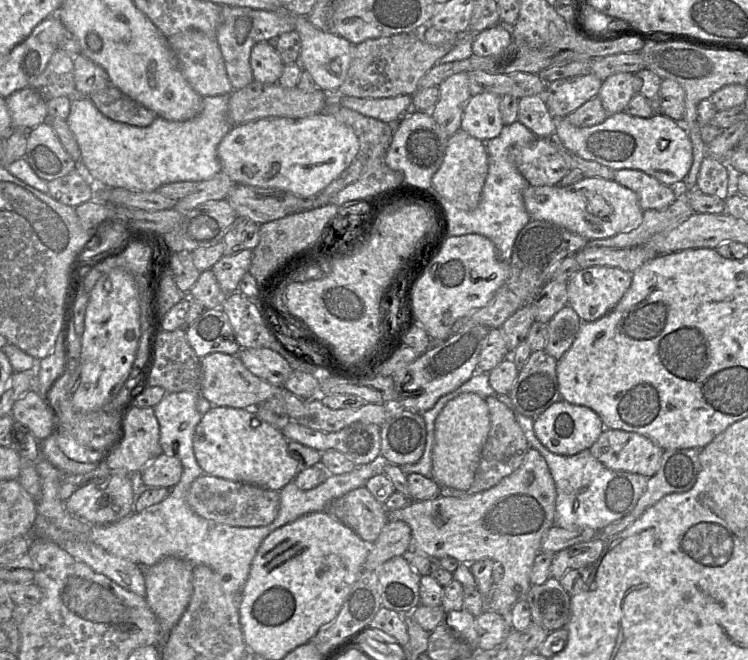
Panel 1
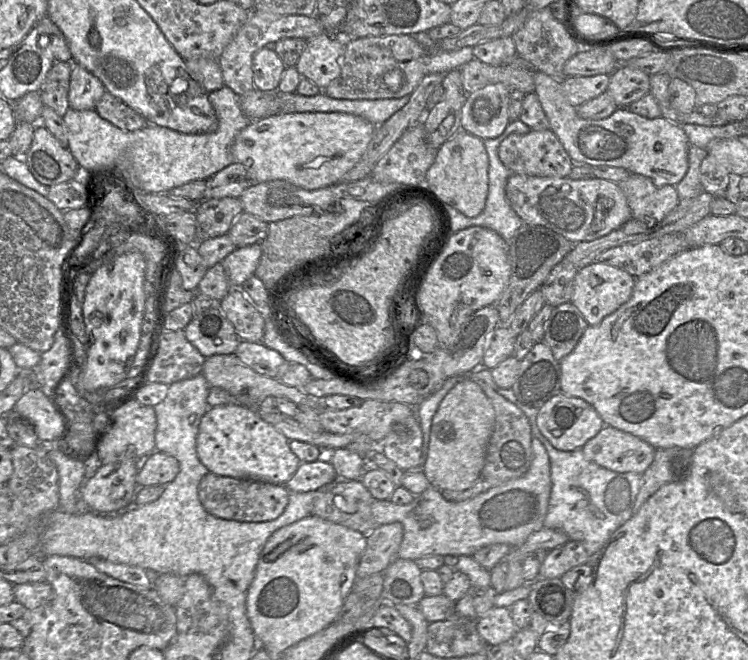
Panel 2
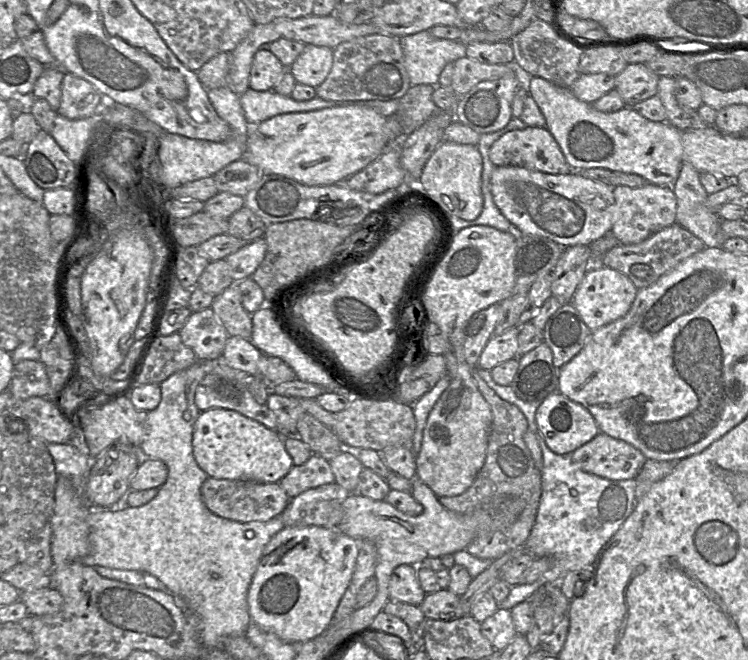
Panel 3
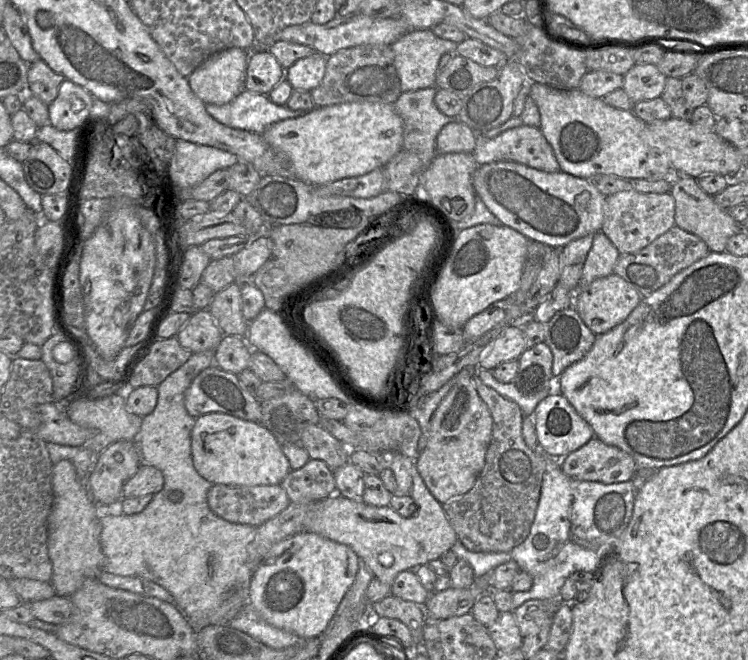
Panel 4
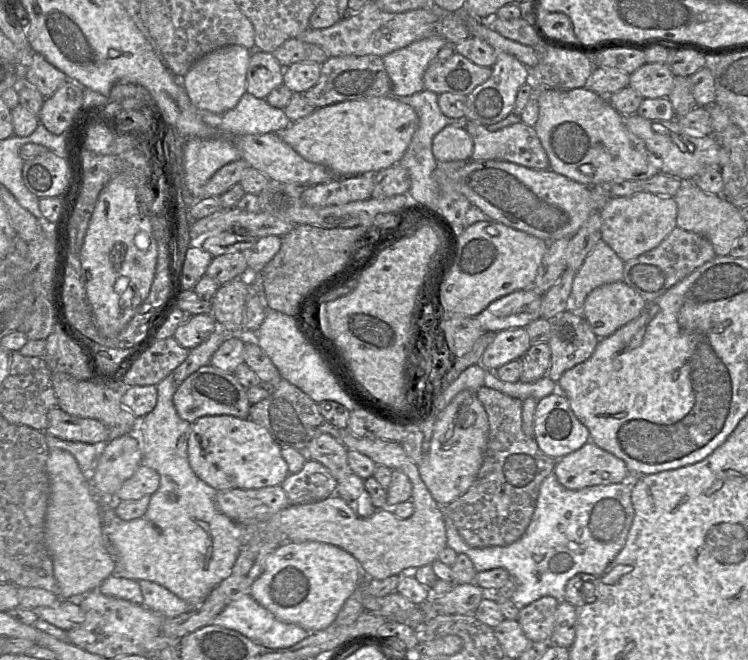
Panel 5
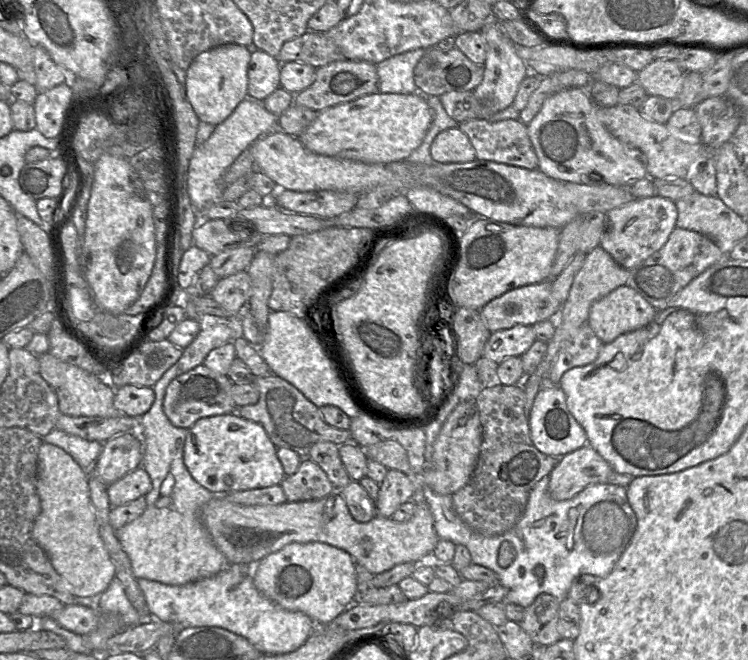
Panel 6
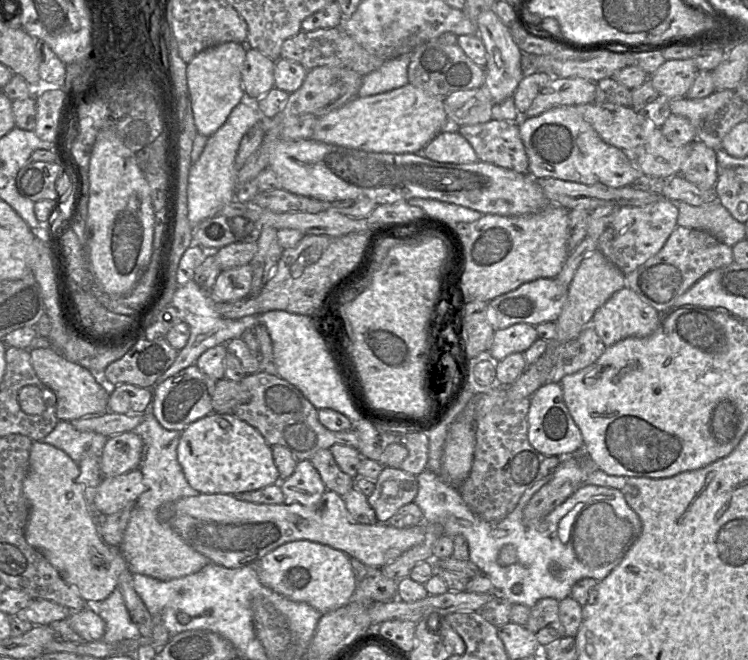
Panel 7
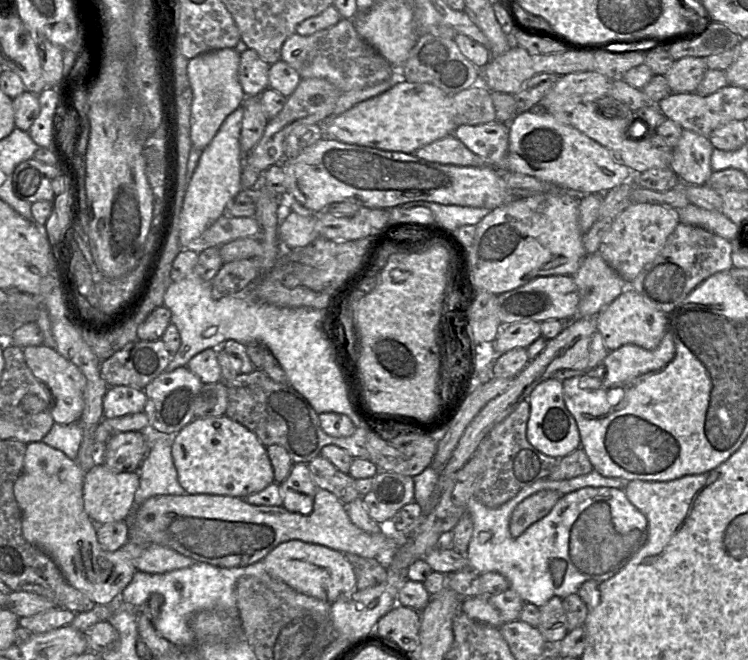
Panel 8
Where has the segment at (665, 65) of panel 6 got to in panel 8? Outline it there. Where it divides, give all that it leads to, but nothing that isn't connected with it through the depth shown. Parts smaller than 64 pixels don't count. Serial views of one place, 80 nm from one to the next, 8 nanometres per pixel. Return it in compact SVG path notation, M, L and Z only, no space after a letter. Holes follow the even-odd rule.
M687 56L676 60L664 76L672 93L694 93L707 70L705 58Z

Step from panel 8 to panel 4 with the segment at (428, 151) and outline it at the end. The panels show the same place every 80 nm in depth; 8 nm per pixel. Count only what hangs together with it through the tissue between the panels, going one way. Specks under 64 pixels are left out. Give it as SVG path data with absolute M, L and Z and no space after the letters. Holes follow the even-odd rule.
M458 119L446 124L436 138L437 154L473 153L476 132Z

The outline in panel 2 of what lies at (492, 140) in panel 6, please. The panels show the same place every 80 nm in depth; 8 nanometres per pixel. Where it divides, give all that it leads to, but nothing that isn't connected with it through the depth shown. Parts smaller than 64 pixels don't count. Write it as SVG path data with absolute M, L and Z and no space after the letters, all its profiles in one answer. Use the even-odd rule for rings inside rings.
M550 129L531 130L526 134L513 133L501 142L498 155L505 167L515 174L566 178L574 166L573 160Z

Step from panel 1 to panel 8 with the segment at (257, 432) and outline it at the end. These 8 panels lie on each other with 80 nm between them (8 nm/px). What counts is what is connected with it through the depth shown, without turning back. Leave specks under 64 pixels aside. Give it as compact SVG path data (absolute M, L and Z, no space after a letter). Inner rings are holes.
M225 414L195 418L175 436L171 447L179 484L189 495L211 494L245 498L274 482L266 447L256 434Z

